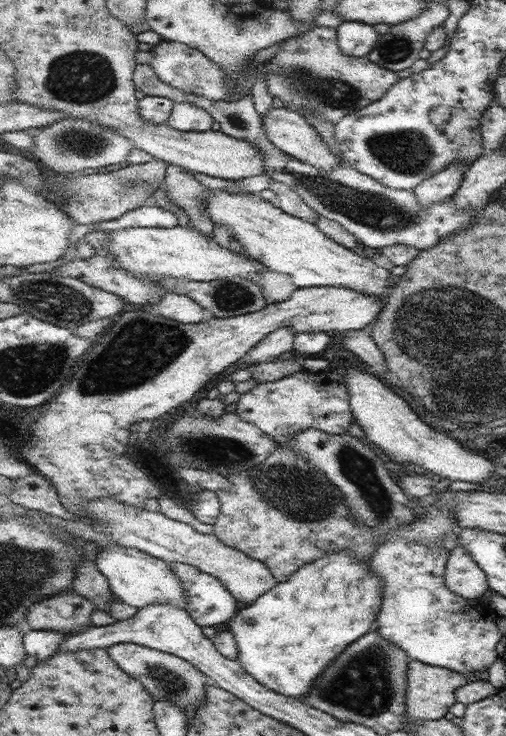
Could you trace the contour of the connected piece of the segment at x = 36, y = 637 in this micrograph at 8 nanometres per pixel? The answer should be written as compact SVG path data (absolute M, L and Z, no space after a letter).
M33 630L25 636L27 654L41 660L51 660L59 650L61 644L77 632L55 632L55 630Z

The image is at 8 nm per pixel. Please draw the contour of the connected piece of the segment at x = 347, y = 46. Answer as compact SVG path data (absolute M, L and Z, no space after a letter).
M349 20L337 26L337 46L343 56L367 58L375 48L377 38L379 34L371 28L371 24Z

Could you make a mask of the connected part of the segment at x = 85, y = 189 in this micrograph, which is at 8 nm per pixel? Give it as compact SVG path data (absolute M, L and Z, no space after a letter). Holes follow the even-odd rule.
M149 160L145 164L129 164L123 170L113 168L113 170L105 172L105 174L67 176L65 180L59 180L59 182L67 184L65 188L69 188L69 194L71 194L71 198L63 204L63 210L73 218L73 224L93 224L93 222L115 220L121 214L129 212L129 210L135 210L139 206L149 204L151 194L165 180L167 166L169 166L167 162ZM121 182L125 182L125 184L121 184ZM127 182L135 184L135 188L127 188ZM121 188L127 188L127 190L121 190Z

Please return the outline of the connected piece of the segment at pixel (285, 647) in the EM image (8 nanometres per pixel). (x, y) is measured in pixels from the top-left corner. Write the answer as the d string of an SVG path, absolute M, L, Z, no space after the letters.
M333 552L297 568L289 580L279 582L275 588L269 588L261 594L251 606L243 608L243 614L235 614L229 620L229 632L237 644L237 660L243 664L243 670L263 684L265 688L289 696L289 698L305 698L319 674L323 674L325 666L343 652L343 648L371 628L375 628L375 616L383 604L383 582L369 568L369 562L359 560L353 552Z

